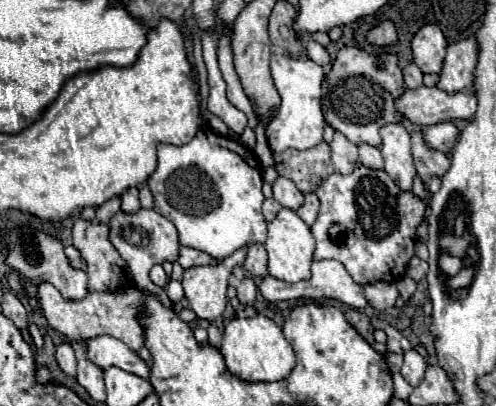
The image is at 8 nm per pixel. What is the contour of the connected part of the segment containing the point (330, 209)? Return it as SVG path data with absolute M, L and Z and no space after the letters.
M358 163L350 175L334 173L316 191L320 199L320 213L316 223L310 227L316 239L314 259L336 259L340 261L350 277L364 285L370 281L394 281L406 269L406 263L414 255L414 233L424 217L424 205L412 191L400 191L386 171L374 171Z

